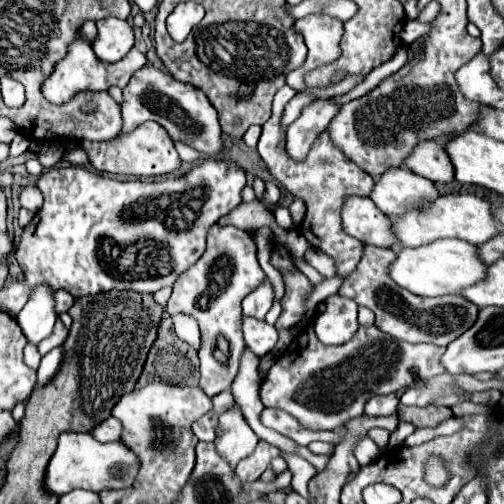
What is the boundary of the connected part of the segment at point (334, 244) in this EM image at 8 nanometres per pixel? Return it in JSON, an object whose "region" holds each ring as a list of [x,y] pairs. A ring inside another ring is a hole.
{"region":[[[283,86],[273,100],[273,114],[271,118],[263,124],[263,132],[259,138],[259,156],[265,160],[271,176],[295,198],[301,198],[307,206],[307,216],[305,222],[313,222],[313,230],[311,230],[311,244],[315,248],[321,248],[325,254],[333,256],[337,260],[337,275],[347,277],[355,270],[359,263],[365,244],[359,242],[357,238],[351,238],[349,234],[345,234],[343,226],[341,226],[341,206],[345,202],[347,196],[369,196],[375,180],[361,170],[353,160],[349,160],[329,138],[327,130],[323,130],[319,134],[319,140],[313,142],[307,158],[303,162],[295,162],[287,150],[285,150],[285,134],[283,134],[283,126],[281,126],[281,118],[283,118],[283,110],[287,106],[287,102],[297,94],[297,90],[293,90],[291,86]]]}

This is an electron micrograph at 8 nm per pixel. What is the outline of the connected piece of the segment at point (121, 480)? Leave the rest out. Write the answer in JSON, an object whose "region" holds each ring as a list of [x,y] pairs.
{"region":[[[65,432],[59,436],[59,446],[49,462],[45,488],[51,494],[67,494],[75,488],[93,492],[103,492],[109,488],[127,488],[135,482],[137,472],[139,472],[139,458],[123,442],[103,444],[89,434]]]}

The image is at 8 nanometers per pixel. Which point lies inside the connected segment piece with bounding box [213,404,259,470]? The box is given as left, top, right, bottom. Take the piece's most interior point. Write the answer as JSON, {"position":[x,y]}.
{"position":[235,440]}

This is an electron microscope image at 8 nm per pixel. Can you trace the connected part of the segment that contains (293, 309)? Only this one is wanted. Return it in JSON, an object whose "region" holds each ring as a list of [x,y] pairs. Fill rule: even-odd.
{"region":[[[297,268],[283,272],[285,296],[281,300],[283,312],[275,322],[275,328],[293,328],[305,314],[305,302],[313,290],[313,284]]]}

